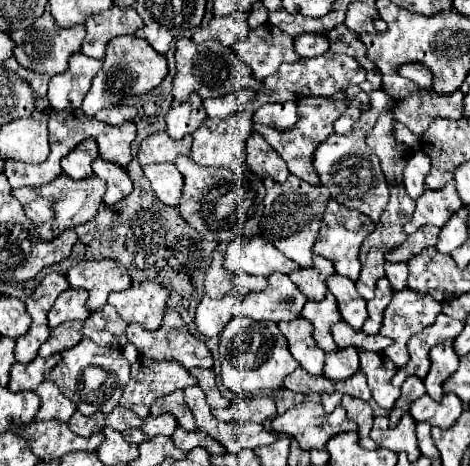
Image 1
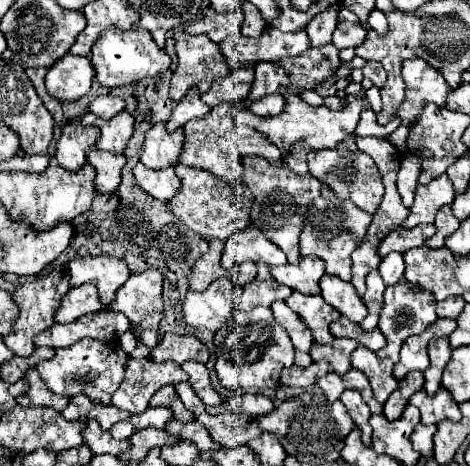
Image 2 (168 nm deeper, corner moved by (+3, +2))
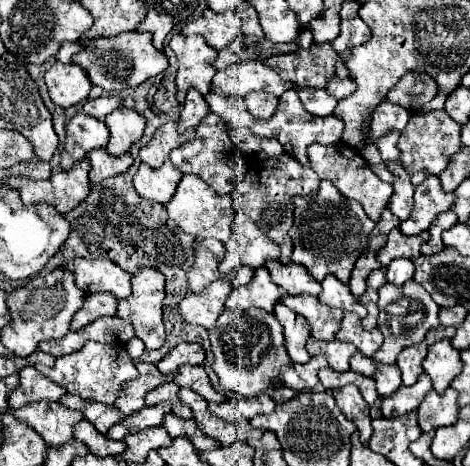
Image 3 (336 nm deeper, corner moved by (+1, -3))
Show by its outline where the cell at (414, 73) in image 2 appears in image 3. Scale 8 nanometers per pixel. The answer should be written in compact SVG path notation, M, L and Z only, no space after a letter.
M405 72L399 82L389 90L387 100L407 108L409 112L417 112L423 104L435 98L437 84L425 72Z

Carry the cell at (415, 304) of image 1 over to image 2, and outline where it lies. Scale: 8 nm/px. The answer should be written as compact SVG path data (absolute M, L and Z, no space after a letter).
M401 281L393 287L387 287L385 289L385 303L383 303L383 309L381 309L381 319L379 319L379 329L385 335L387 345L377 351L377 357L379 359L387 357L393 363L397 363L403 341L411 335L423 333L435 319L437 319L437 313L435 313L433 293L429 293L421 287L413 287L411 283L405 283L405 281Z

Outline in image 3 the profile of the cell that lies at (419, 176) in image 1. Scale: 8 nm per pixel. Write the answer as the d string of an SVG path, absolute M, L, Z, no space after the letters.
M393 162L393 196L389 198L389 210L395 218L401 222L409 218L411 208L413 208L413 184L407 180L407 172L403 172L403 166L399 162Z

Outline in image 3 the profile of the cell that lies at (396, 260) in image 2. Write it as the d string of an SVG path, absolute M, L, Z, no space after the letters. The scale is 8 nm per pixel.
M393 260L389 266L387 266L387 280L395 286L401 286L405 284L407 280L413 278L413 272L415 272L415 266L411 260Z

